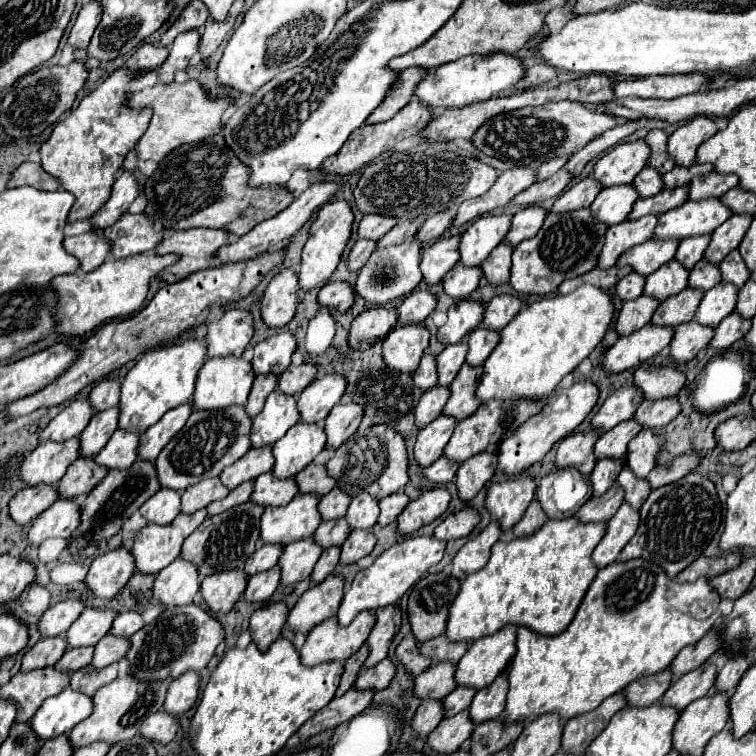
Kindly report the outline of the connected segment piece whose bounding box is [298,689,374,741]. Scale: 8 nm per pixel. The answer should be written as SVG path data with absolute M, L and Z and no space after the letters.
M350 689L346 695L332 699L324 709L320 709L312 719L308 719L298 729L300 741L306 741L324 729L334 729L334 727L350 721L352 717L356 717L358 713L362 713L370 705L372 695L374 695L372 691Z

